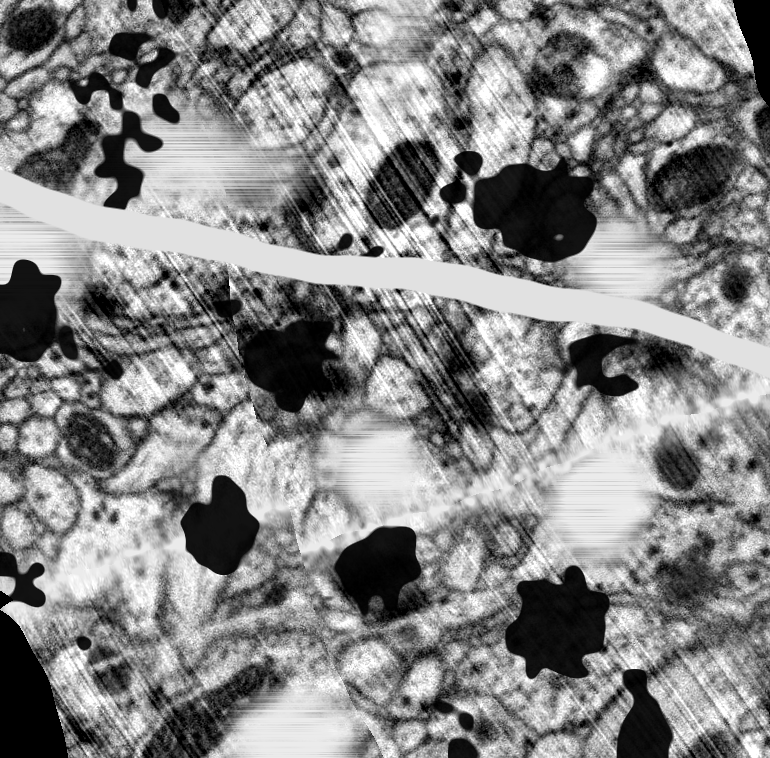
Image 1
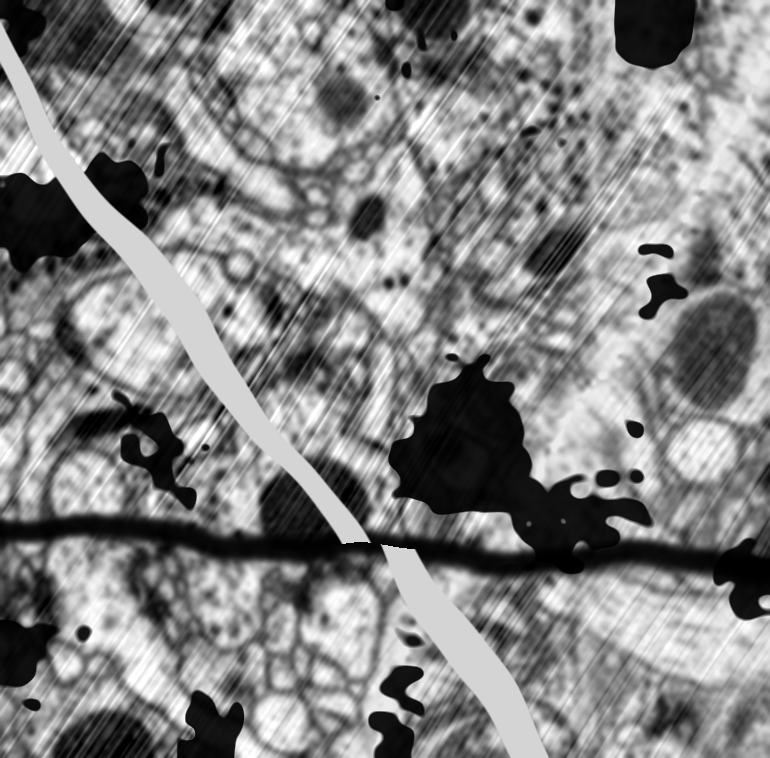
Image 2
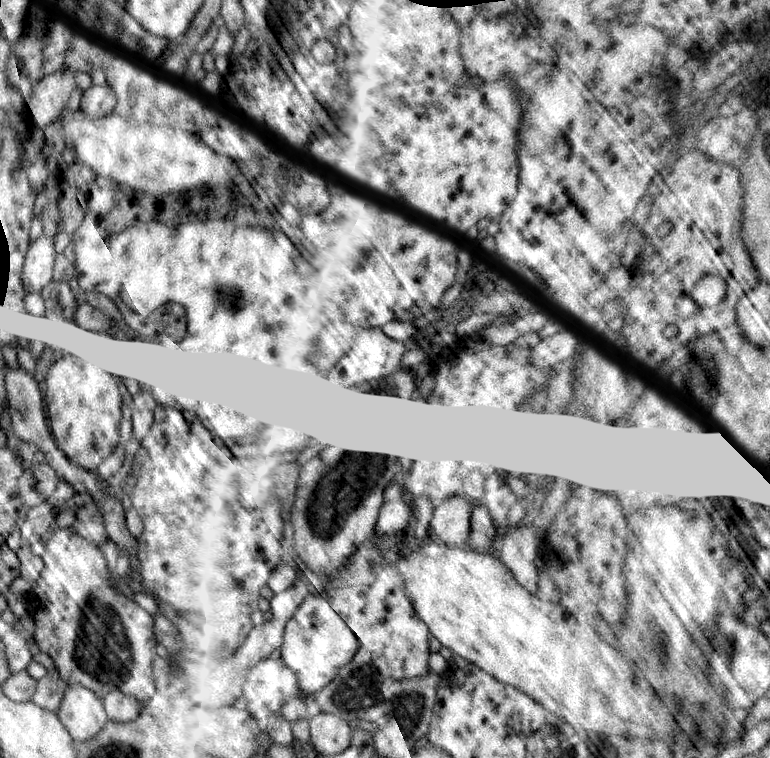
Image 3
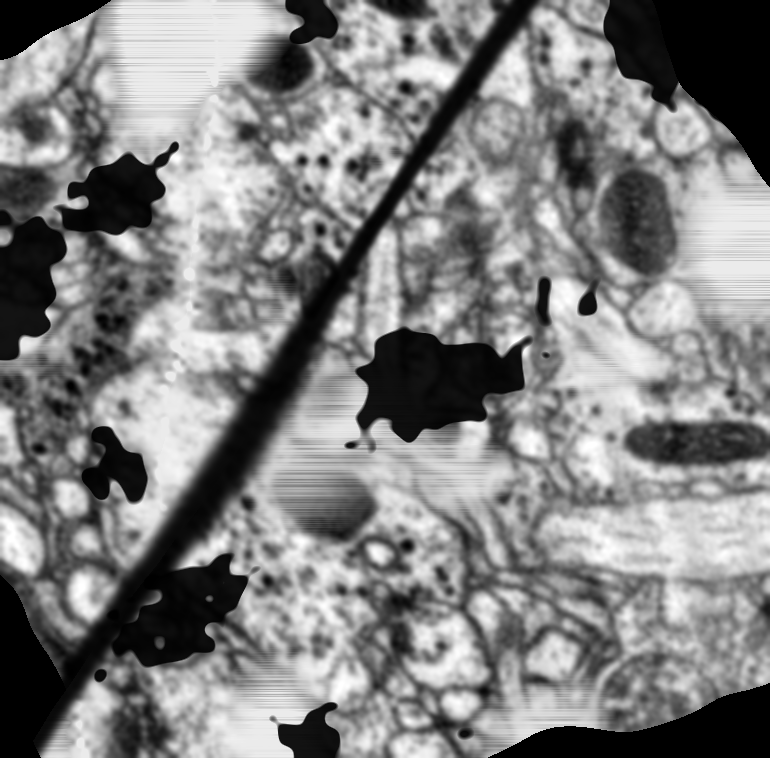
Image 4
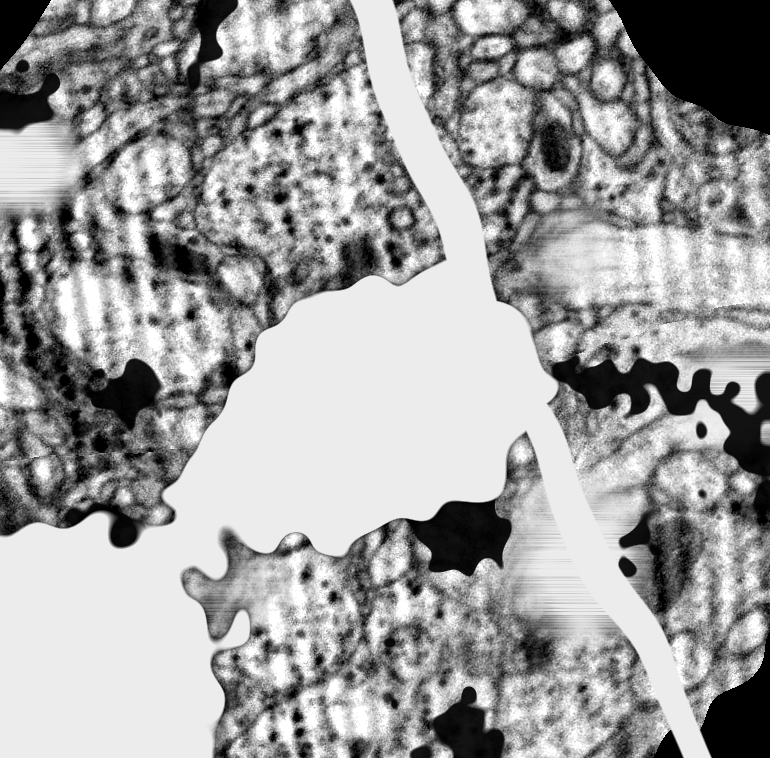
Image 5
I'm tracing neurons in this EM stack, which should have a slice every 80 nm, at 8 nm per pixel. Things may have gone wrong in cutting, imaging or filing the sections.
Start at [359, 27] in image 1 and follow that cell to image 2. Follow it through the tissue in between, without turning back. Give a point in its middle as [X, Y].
[12, 378]

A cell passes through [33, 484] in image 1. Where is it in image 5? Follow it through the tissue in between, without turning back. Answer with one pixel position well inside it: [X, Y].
[612, 124]

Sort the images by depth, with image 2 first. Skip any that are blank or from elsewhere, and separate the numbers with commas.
2, 4, 5, 3, 1

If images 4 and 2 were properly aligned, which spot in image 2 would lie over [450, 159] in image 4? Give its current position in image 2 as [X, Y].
[570, 204]

